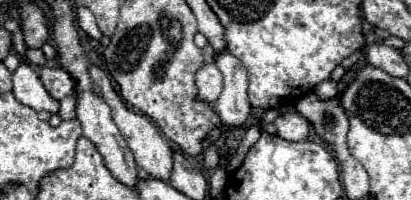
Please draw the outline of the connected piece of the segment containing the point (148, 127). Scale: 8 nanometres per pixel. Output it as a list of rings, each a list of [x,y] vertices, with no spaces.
[[[91,67],[91,79],[93,79],[93,93],[97,93],[101,99],[105,99],[105,103],[111,107],[113,121],[115,121],[115,125],[119,127],[121,135],[125,137],[129,149],[133,151],[137,165],[143,167],[153,179],[159,179],[159,181],[169,183],[169,179],[171,179],[171,169],[173,169],[173,151],[171,151],[171,145],[167,143],[167,139],[159,135],[157,127],[155,127],[145,115],[135,113],[135,111],[131,111],[129,107],[125,107],[125,103],[121,101],[121,97],[115,93],[115,89],[113,89],[109,77],[107,77],[101,69]]]

